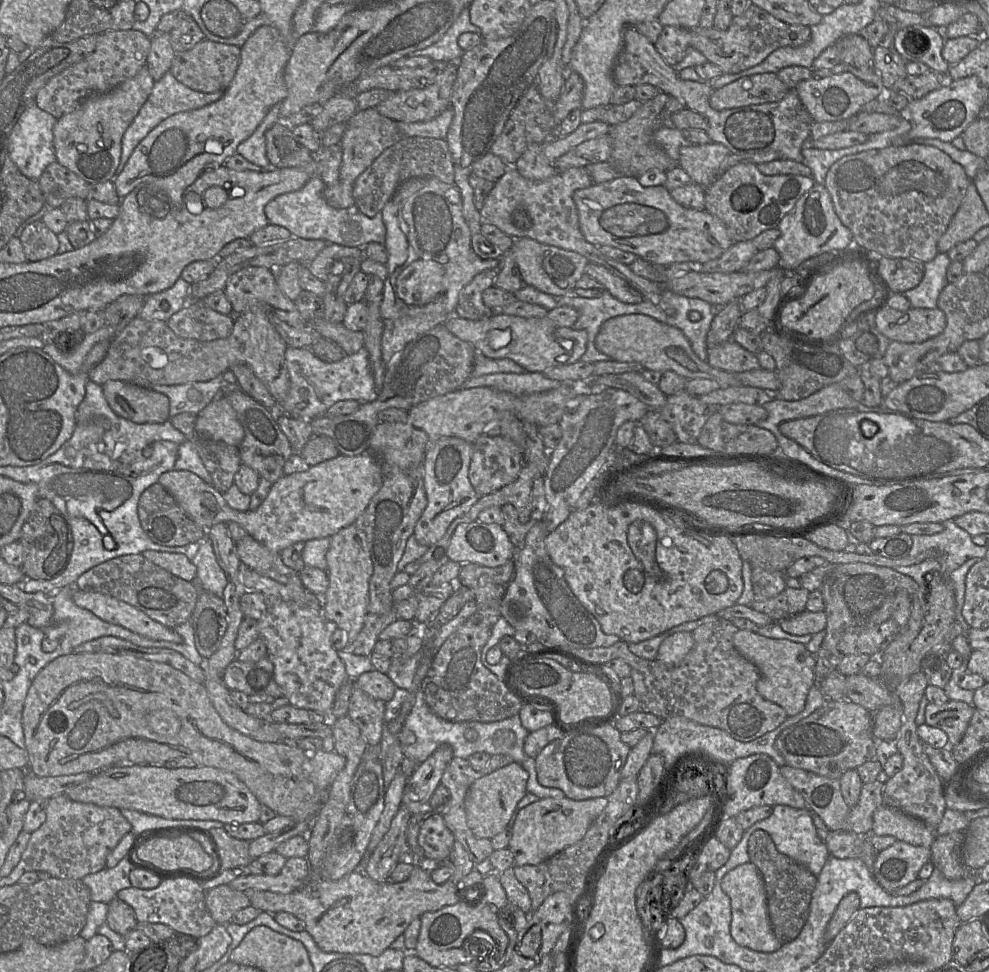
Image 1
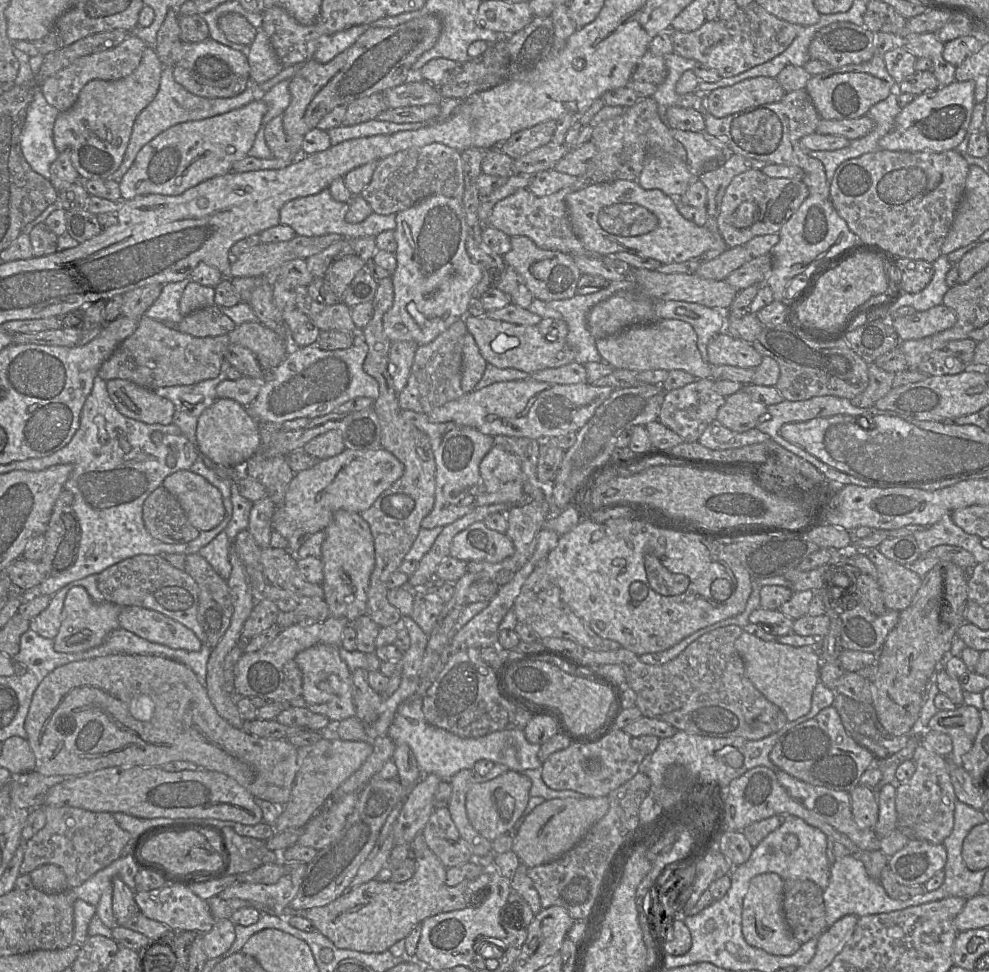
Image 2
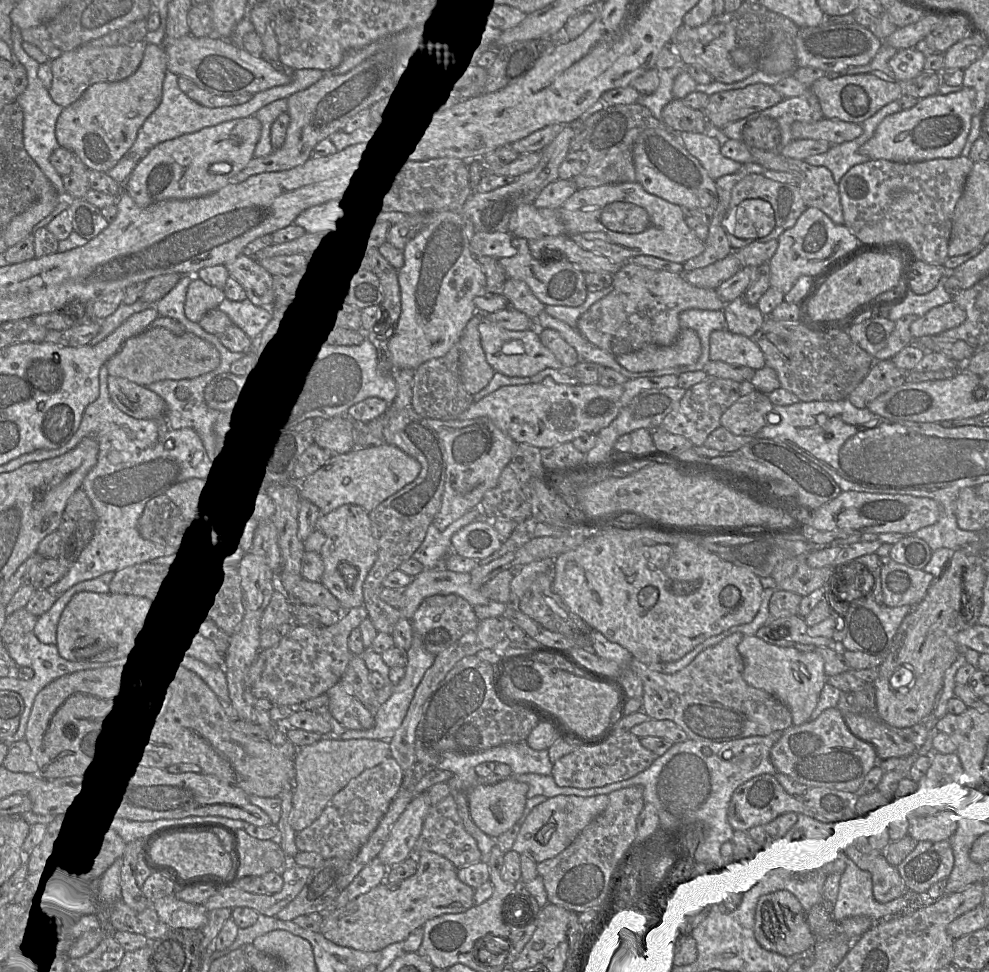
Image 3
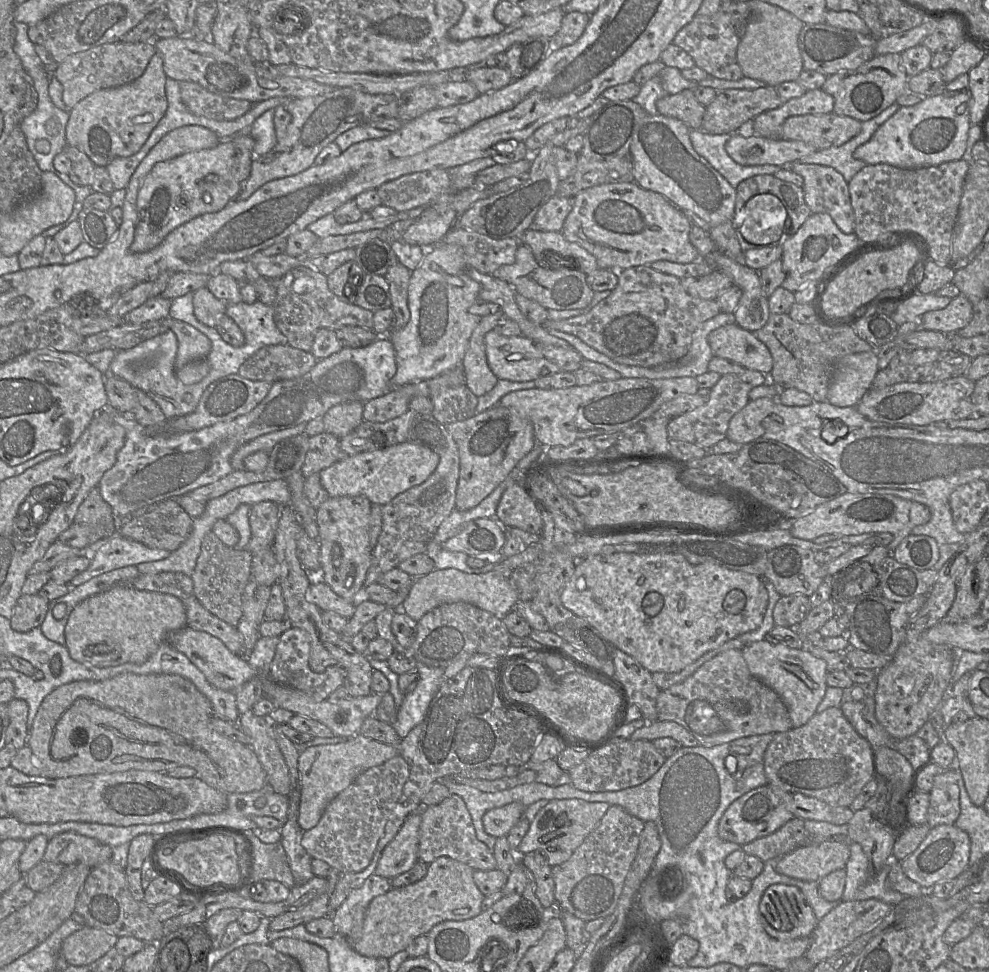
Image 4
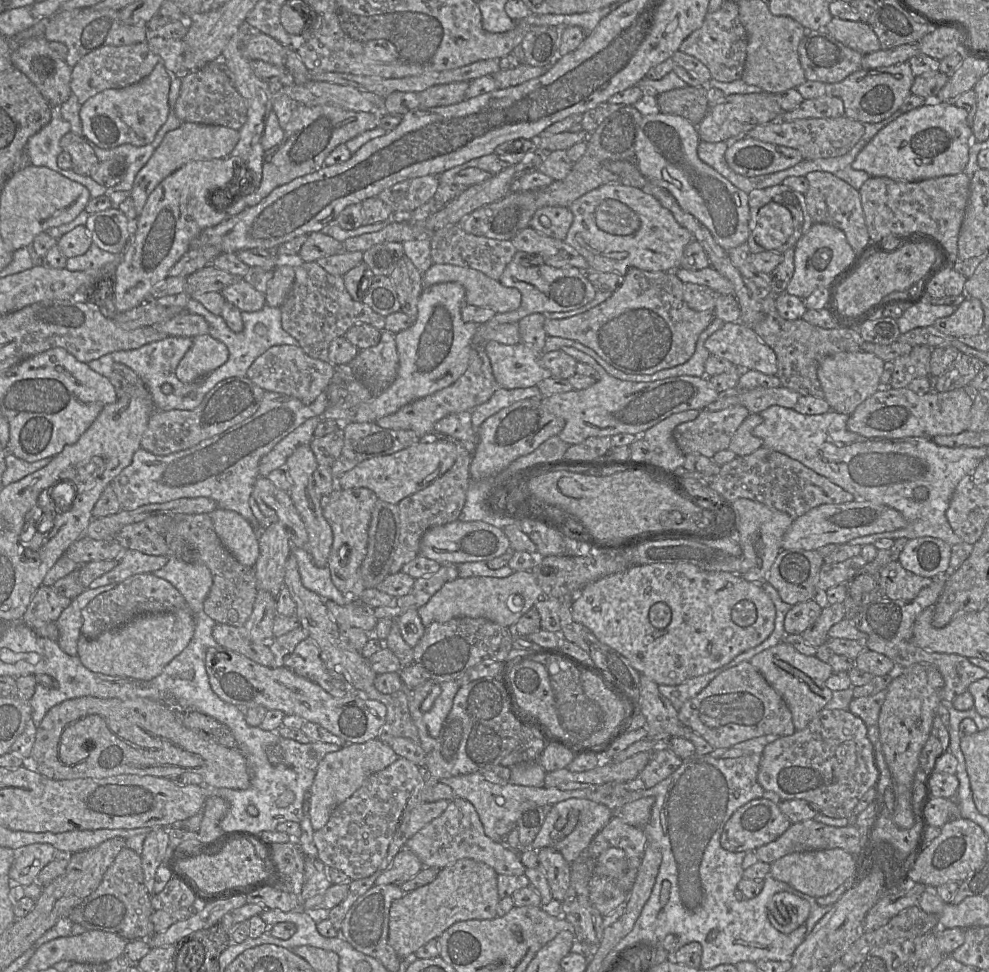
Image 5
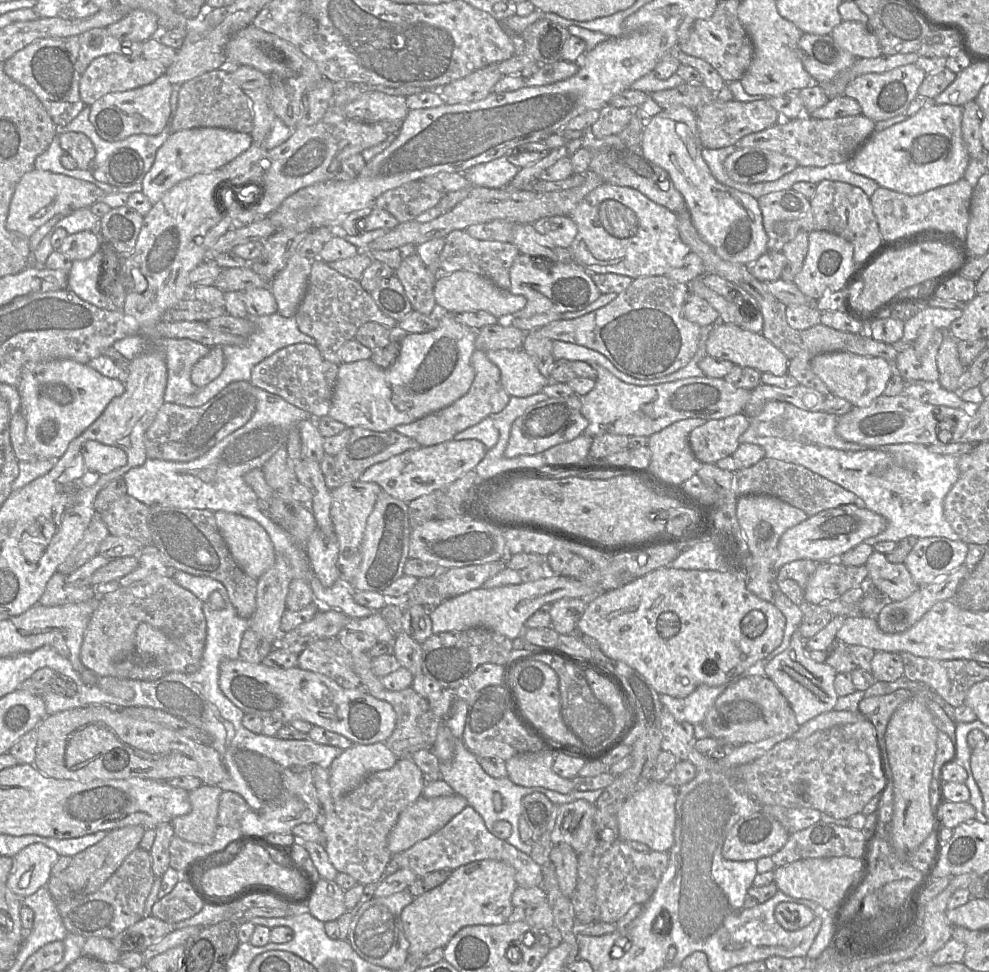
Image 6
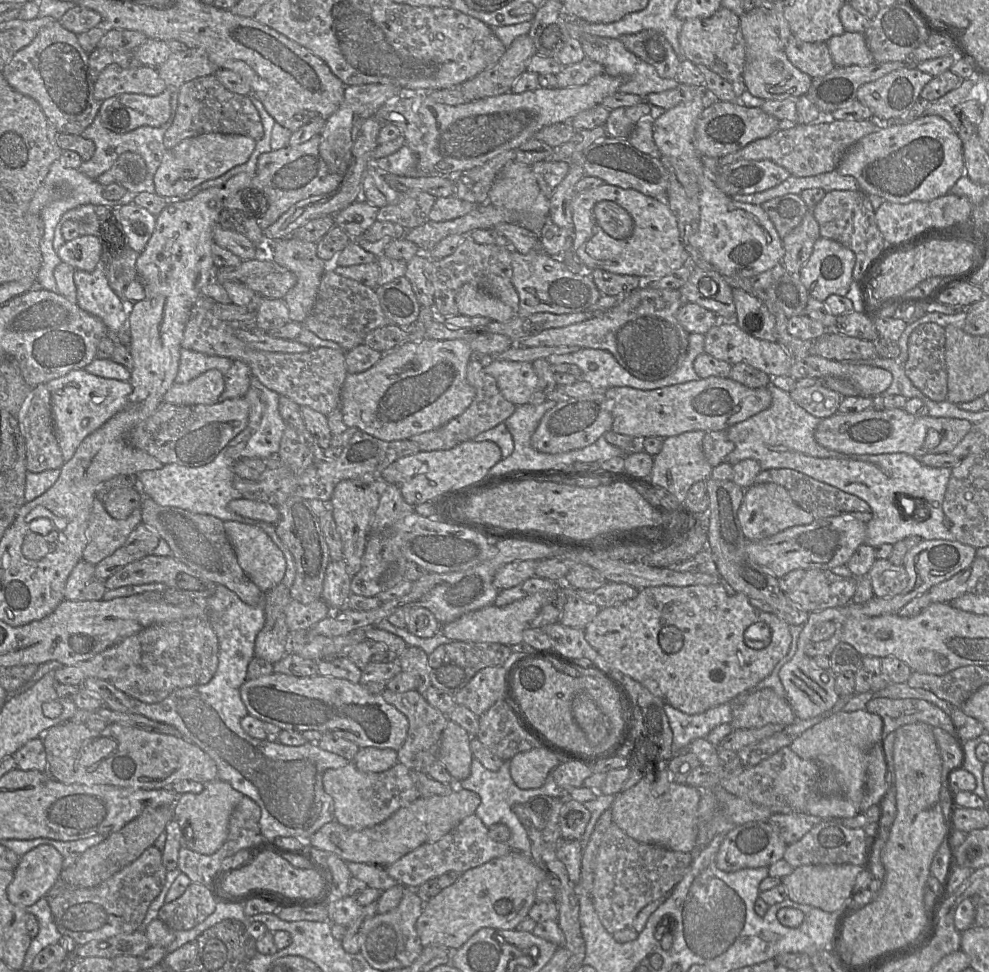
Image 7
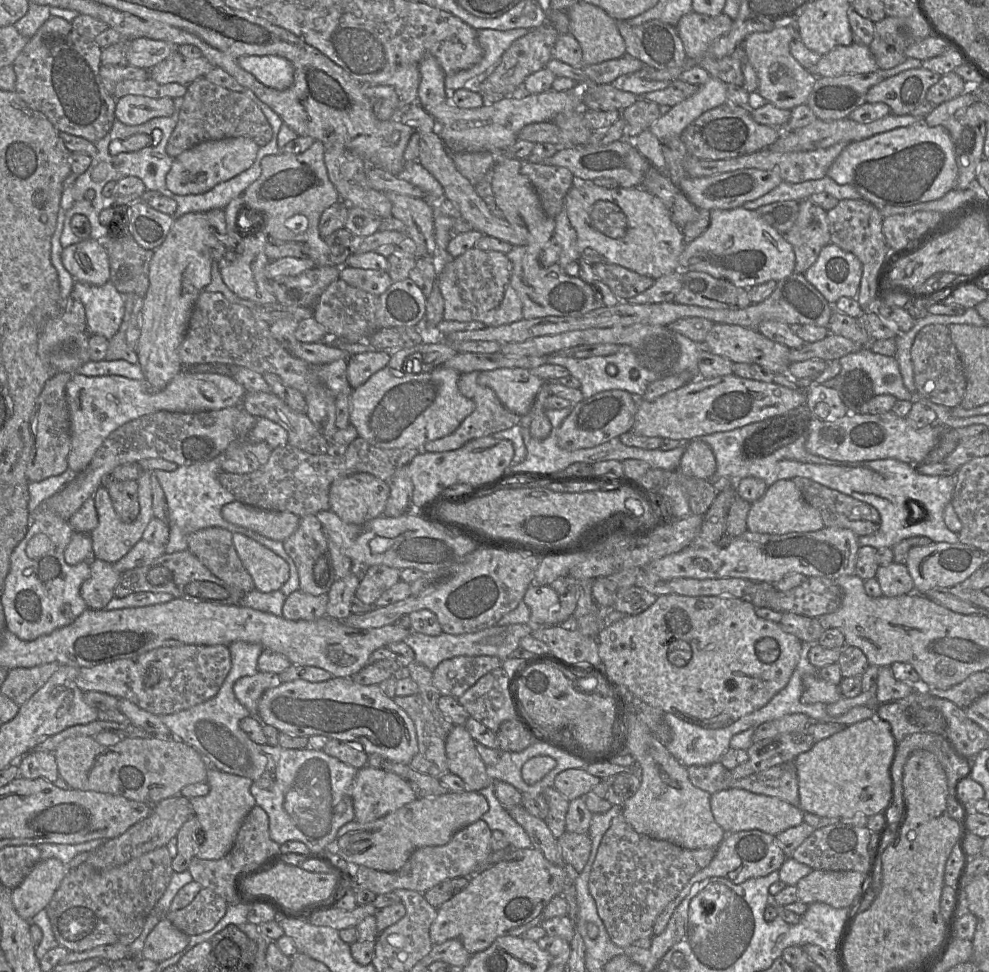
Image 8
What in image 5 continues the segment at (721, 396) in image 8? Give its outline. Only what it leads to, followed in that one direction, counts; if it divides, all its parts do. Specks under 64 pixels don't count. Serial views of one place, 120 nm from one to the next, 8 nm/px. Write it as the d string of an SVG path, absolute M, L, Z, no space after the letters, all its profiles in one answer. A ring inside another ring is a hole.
M563 347L561 350L577 362L592 366L599 376L599 379L586 389L542 397L545 408L564 419L565 426L558 437L570 446L580 444L589 437L612 437L617 434L641 436L670 415L691 409L705 409L719 396L708 383L707 377L682 375L654 382L624 381L609 375L586 353L573 347Z

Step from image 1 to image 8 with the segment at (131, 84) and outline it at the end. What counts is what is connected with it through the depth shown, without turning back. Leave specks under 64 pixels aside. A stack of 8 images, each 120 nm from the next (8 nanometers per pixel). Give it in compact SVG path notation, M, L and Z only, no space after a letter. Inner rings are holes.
M126 95L116 99L115 118L123 124L136 126L156 117L171 116L173 110L173 99L169 97L154 99L141 95Z

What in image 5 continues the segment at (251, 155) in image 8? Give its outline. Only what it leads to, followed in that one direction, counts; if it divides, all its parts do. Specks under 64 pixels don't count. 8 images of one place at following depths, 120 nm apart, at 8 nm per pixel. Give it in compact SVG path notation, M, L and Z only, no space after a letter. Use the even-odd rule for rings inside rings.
M193 122L182 123L178 128L166 133L148 162L135 177L130 197L137 214L140 215L150 193L168 175L190 161L227 157L231 154L238 140L238 130L221 125L205 125Z

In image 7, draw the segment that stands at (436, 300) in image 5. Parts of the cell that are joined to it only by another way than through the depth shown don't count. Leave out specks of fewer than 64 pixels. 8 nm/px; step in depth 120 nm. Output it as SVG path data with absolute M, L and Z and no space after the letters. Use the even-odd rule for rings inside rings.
M424 338L421 341L405 342L393 350L381 352L384 354L382 358L368 370L347 374L339 408L348 428L355 427L387 442L409 440L414 435L442 427L471 405L476 390L466 379L466 368L473 355L469 341Z

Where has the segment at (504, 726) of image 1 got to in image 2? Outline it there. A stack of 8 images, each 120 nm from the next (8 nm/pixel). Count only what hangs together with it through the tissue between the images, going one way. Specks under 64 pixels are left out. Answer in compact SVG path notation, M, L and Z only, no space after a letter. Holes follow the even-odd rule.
M416 693L401 703L394 720L389 727L388 737L396 745L407 744L413 751L422 775L434 774L442 781L449 781L463 769L473 769L474 764L482 759L495 764L506 765L509 770L523 772L527 769L541 768L538 758L539 744L530 743L521 729L495 731L478 738L462 738L444 729L430 725L422 711L422 697Z

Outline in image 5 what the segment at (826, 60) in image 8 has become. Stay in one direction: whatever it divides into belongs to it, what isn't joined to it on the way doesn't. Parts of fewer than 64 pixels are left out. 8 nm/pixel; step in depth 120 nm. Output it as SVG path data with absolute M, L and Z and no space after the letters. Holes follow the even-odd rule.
M833 17L826 30L845 46L858 51L862 55L881 49L879 39L868 23L843 20Z

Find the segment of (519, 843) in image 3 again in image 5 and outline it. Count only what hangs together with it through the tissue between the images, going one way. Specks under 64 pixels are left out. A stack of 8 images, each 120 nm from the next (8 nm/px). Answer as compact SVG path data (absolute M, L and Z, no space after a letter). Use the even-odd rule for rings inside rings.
M571 798L558 802L546 815L531 848L534 850L554 848L571 864L589 846L595 835L605 827L612 816L613 812L607 806L591 800Z

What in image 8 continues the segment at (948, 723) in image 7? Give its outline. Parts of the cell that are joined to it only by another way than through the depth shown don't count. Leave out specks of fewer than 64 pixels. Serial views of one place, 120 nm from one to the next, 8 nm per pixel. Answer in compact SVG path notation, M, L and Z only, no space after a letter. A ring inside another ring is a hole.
M898 702L879 704L876 715L891 726L896 744L906 736L917 732L943 734L946 728L944 716L937 710L923 707L910 707Z

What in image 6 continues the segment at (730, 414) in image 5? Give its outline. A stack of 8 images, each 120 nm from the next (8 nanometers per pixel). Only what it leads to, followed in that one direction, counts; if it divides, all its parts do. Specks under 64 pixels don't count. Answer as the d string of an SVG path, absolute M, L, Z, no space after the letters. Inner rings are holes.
M744 413L707 420L689 434L689 445L695 458L701 463L716 464L718 460L732 456L749 425L750 418Z

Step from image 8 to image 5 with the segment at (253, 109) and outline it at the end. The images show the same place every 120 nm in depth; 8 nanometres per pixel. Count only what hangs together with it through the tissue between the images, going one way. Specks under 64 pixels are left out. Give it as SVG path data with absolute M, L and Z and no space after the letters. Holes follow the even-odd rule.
M226 68L223 71L199 69L181 75L181 88L176 100L175 114L183 123L221 125L239 130L247 120L247 105L231 83Z

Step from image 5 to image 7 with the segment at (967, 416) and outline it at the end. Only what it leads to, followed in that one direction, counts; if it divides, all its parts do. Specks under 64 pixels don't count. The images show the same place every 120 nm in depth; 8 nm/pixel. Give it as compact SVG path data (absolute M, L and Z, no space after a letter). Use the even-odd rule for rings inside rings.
M875 396L875 406L856 414L836 413L821 419L814 437L818 444L837 452L856 455L906 453L913 457L926 454L950 453L972 428L968 420L914 416L904 408L886 409L883 397Z

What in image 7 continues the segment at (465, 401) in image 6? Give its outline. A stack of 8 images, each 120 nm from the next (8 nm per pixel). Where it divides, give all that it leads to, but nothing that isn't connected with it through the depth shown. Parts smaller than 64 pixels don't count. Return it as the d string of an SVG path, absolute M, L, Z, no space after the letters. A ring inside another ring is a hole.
M472 355L466 368L467 382L476 390L471 405L459 416L442 427L410 437L421 451L448 450L458 444L473 440L478 434L504 423L515 411L516 407L501 394L496 380L485 372L485 367L475 355Z

